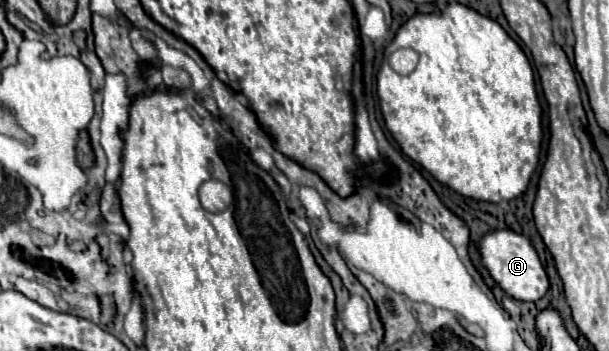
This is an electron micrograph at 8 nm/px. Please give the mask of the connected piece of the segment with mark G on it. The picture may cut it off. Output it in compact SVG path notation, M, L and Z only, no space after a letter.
M494 230L480 240L480 254L482 254L484 266L490 268L492 278L512 298L534 302L534 300L540 300L542 296L546 296L546 292L550 288L550 280L548 280L548 274L538 258L534 246L530 244L530 240L526 236L510 232L510 230Z

